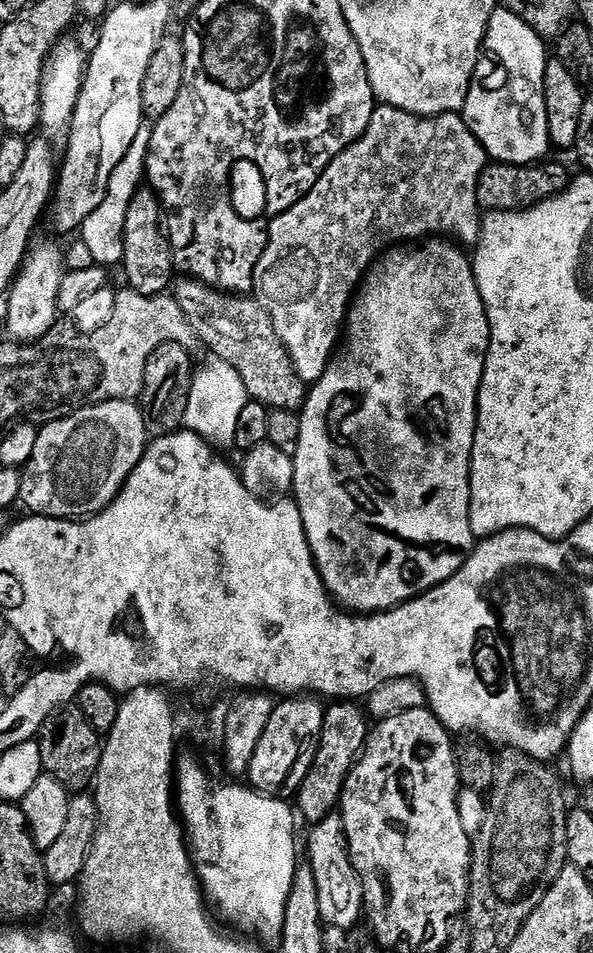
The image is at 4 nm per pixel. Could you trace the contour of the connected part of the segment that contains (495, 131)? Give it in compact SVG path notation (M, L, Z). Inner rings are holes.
M519 22L488 25L484 36L484 47L476 73L472 76L472 84L466 94L466 102L462 115L466 126L478 138L485 152L497 164L535 164L543 161L550 149L548 134L548 115L546 114L546 98L544 97L544 75L550 59L550 53L544 49L545 37L539 36L534 29Z

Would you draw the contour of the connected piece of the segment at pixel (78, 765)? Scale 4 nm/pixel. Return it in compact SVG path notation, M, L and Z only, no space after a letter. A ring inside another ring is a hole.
M65 706L55 712L38 733L42 750L42 766L69 793L80 792L96 779L96 771L104 753L101 733L92 729L92 723L79 706Z

